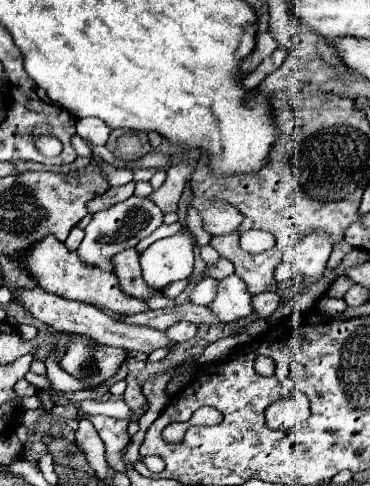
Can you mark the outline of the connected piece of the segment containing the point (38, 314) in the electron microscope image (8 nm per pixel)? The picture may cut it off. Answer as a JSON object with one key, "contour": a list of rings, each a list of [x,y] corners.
{"contour":[[[33,288],[33,290],[19,290],[17,300],[25,306],[25,310],[29,314],[33,314],[35,318],[39,318],[41,322],[49,324],[51,328],[65,332],[65,334],[83,334],[89,336],[93,340],[97,340],[99,344],[107,344],[107,346],[115,346],[115,348],[123,348],[123,350],[137,350],[137,352],[153,352],[157,348],[173,348],[173,344],[169,342],[169,338],[165,336],[165,332],[161,330],[153,330],[153,328],[141,328],[141,326],[129,326],[123,324],[107,314],[103,314],[101,310],[97,310],[91,304],[83,304],[83,302],[75,302],[75,300],[65,300],[61,296],[55,296],[51,292],[45,292],[43,288]]]}

